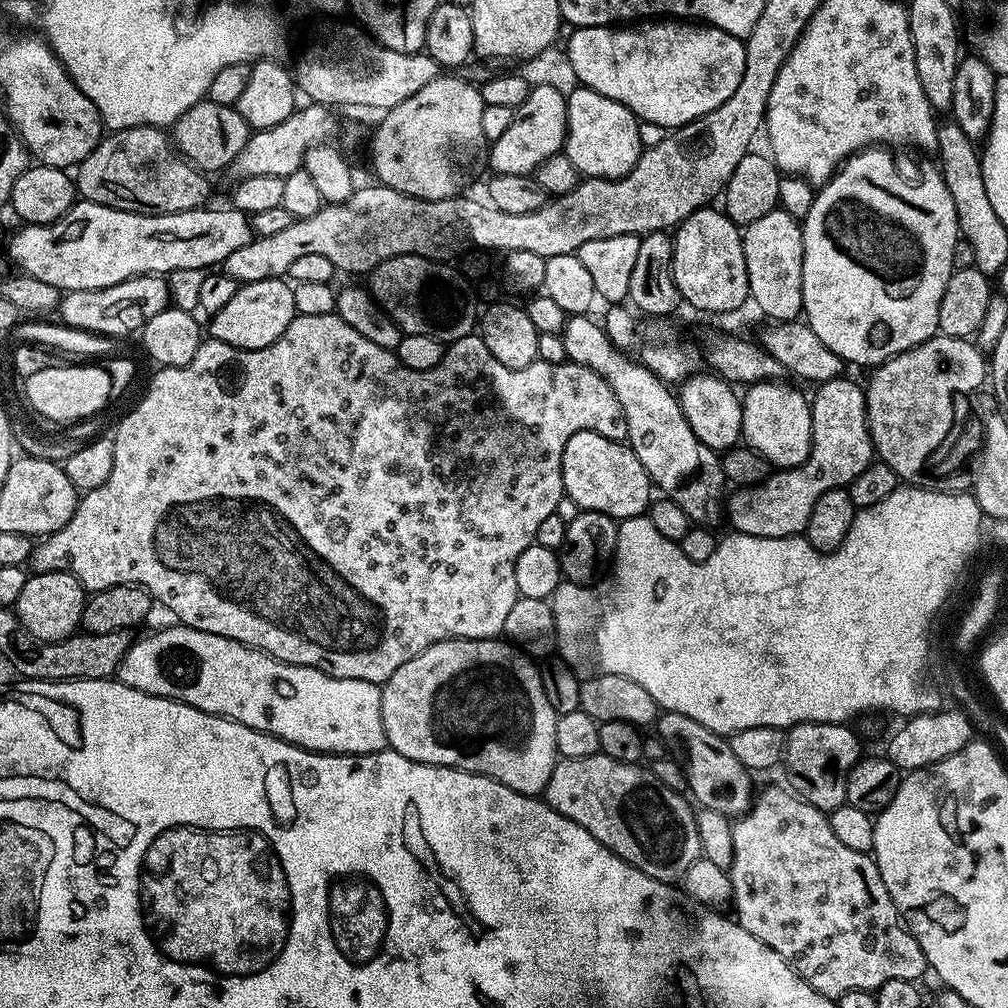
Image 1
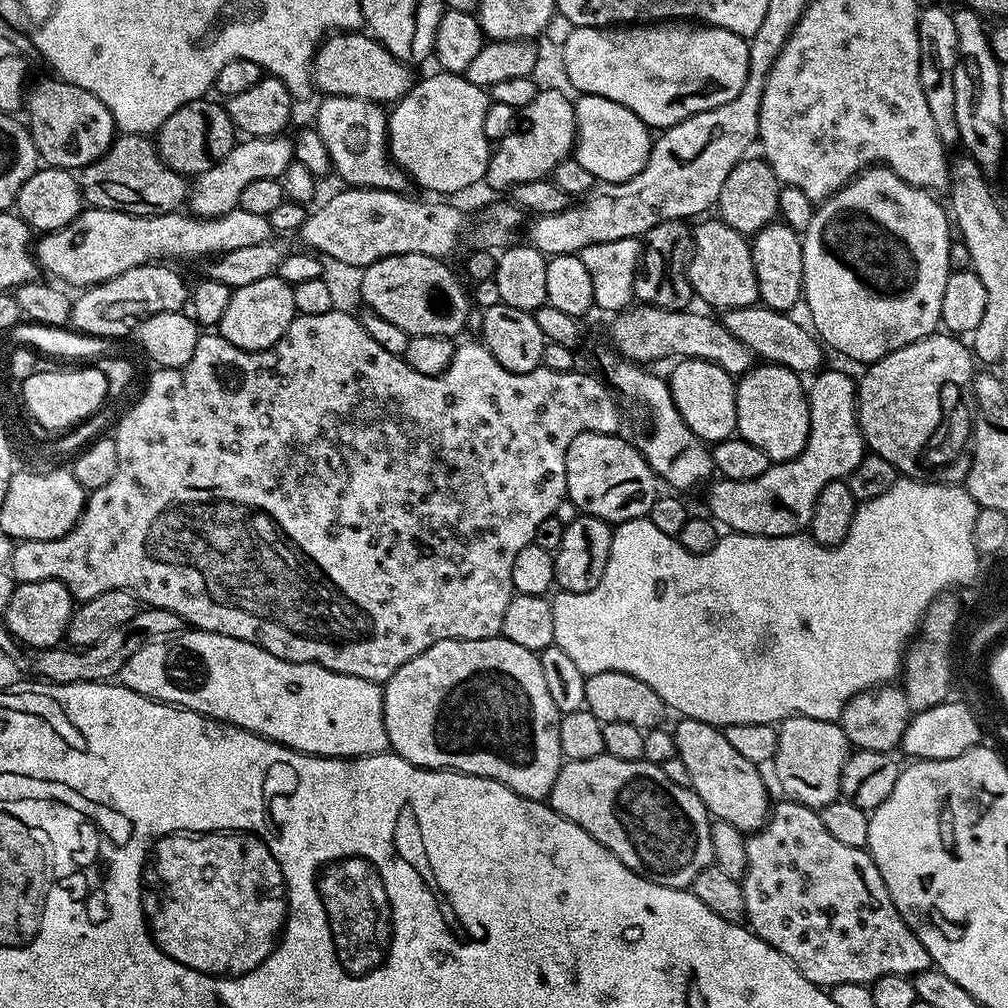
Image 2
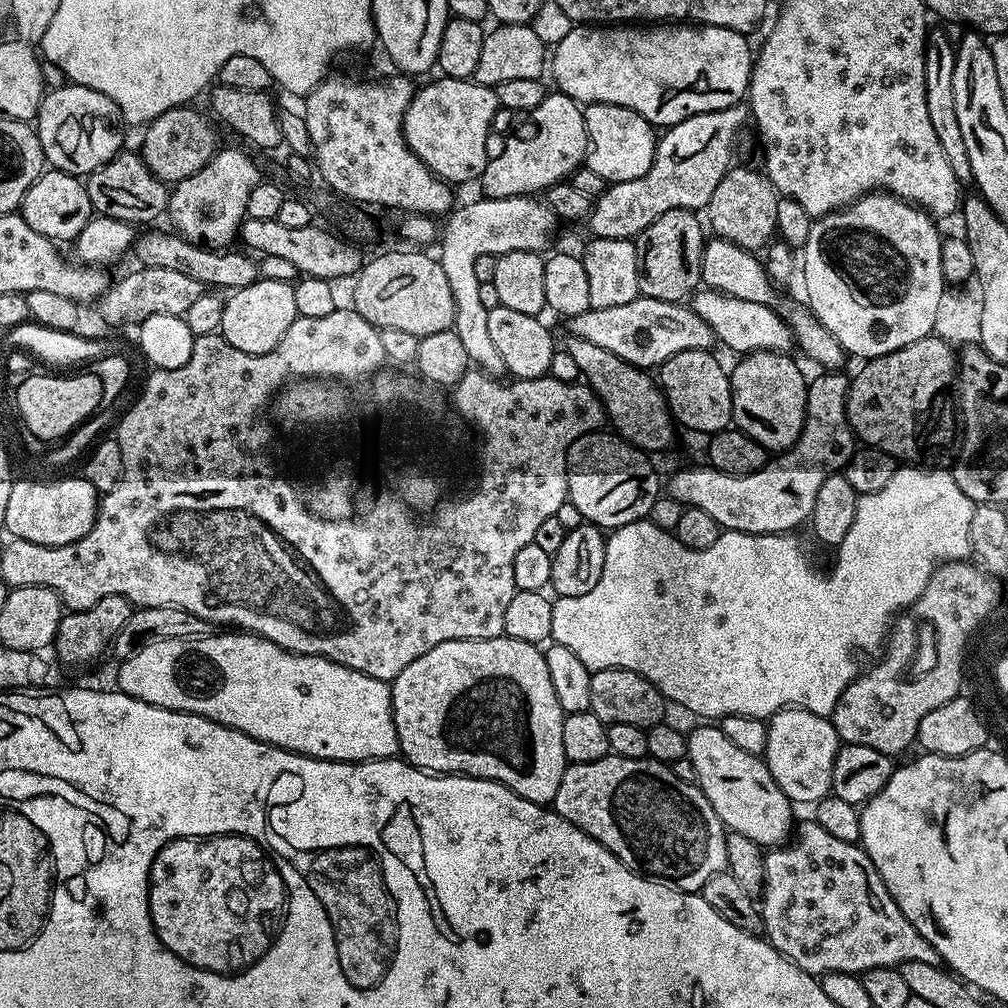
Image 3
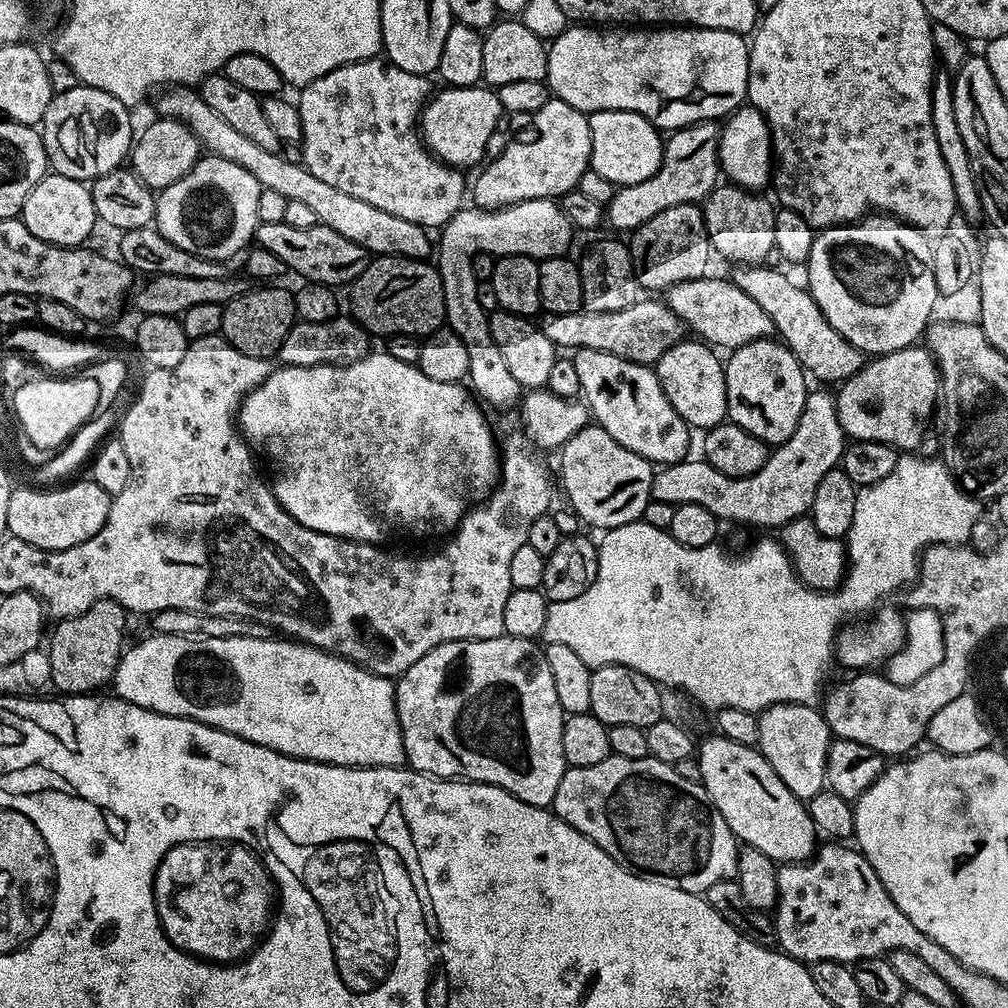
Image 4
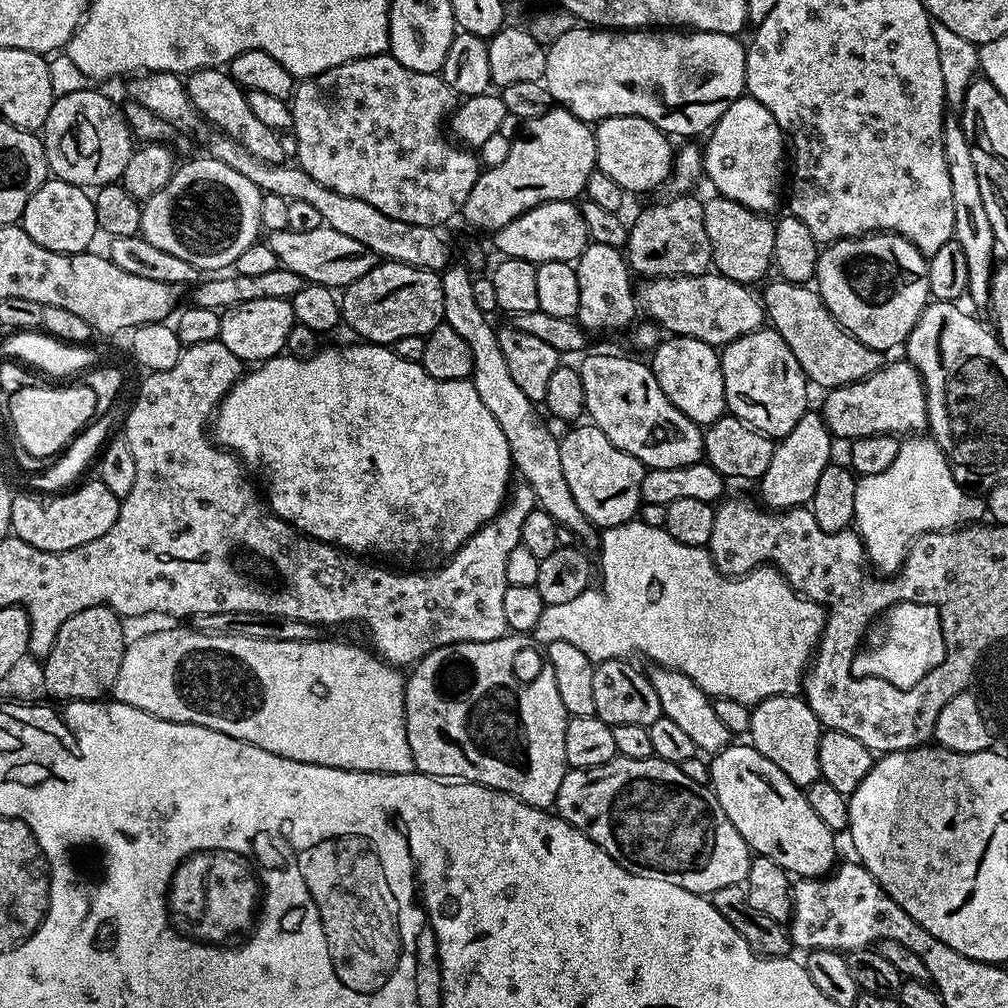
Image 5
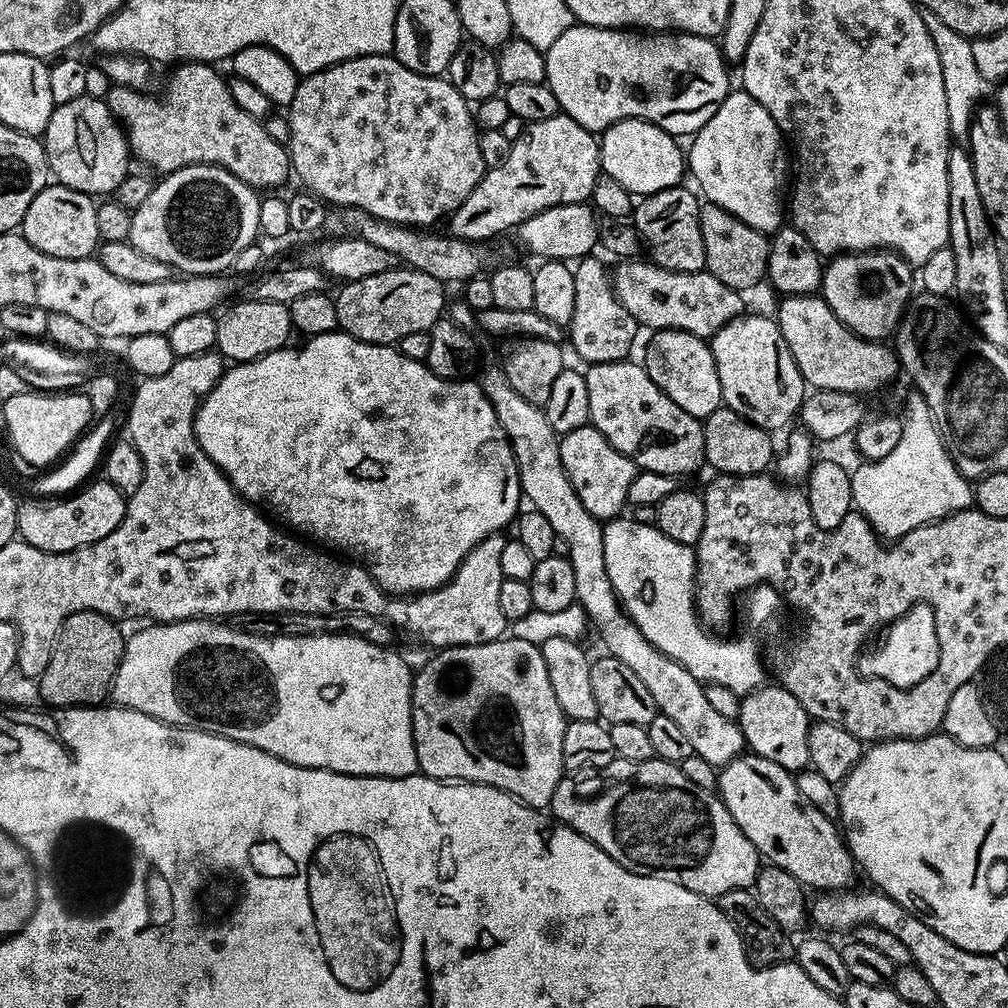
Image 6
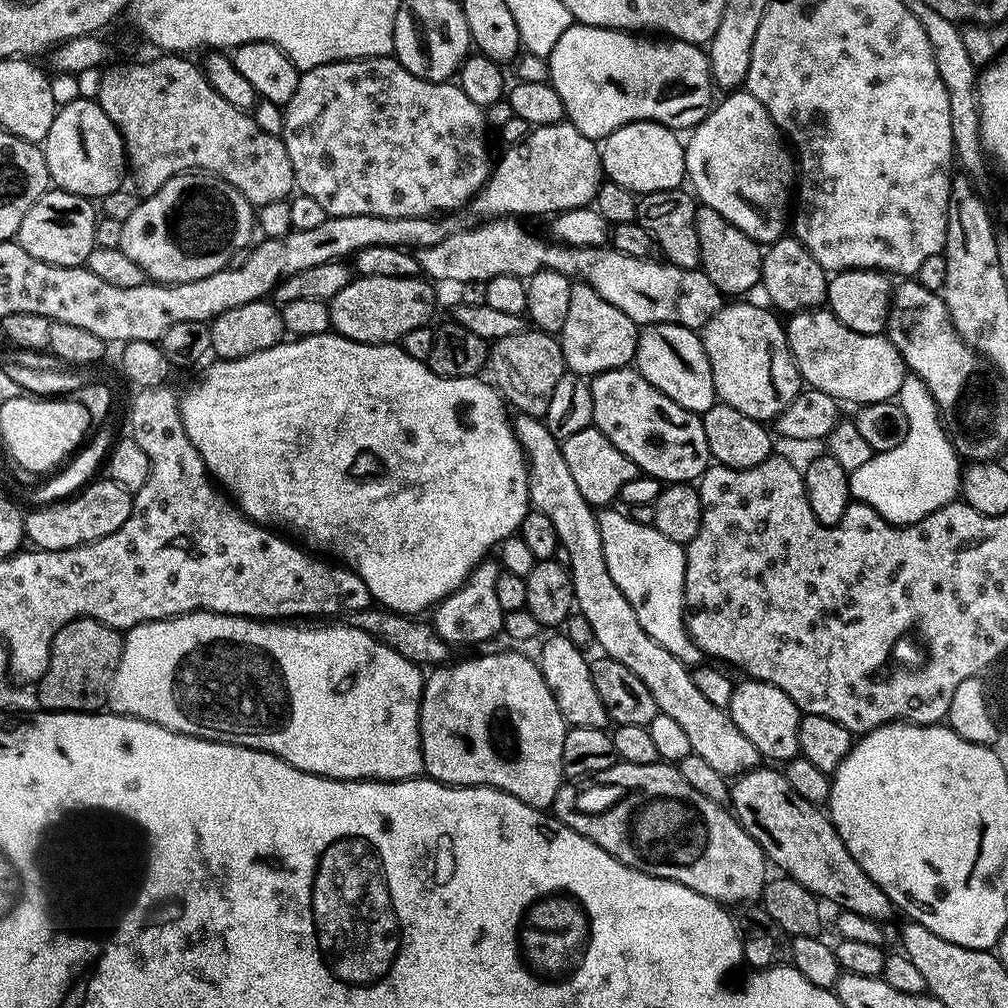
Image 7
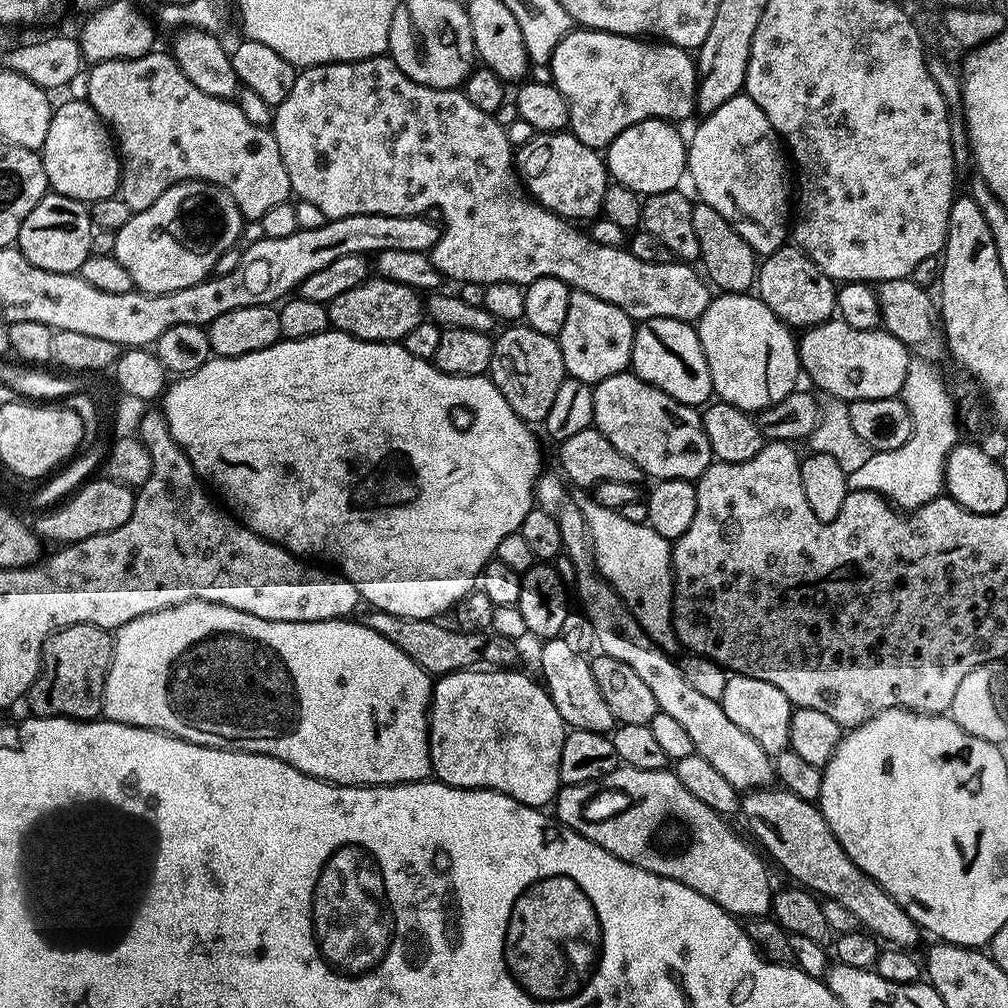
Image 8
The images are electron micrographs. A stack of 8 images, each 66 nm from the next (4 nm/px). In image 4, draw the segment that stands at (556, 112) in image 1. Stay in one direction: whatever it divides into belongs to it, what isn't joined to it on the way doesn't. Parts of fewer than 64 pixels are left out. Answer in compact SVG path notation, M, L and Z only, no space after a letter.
M550 98L542 110L532 115L530 124L536 131L533 140L510 141L501 150L500 156L492 161L489 159L475 173L476 181L470 184L470 200L475 207L505 208L518 202L559 198L573 191L579 185L582 174L589 171L592 147L590 122L585 113L574 110L574 106L566 102Z

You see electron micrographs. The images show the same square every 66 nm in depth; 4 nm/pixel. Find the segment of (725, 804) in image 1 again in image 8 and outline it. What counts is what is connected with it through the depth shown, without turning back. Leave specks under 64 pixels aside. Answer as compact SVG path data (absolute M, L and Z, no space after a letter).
M769 786L749 791L743 797L742 812L748 815L748 824L756 835L755 843L769 857L772 855L780 863L781 870L796 879L793 881L797 885L807 888L817 897L846 906L846 910L858 918L860 928L881 941L891 942L897 948L915 949L922 937L920 925L915 924L910 914L906 914L906 910L902 910L902 906L898 906L898 902L894 902L874 878L867 876L850 859L846 850L842 850L838 838L834 838L826 818L813 801L798 798L785 788Z

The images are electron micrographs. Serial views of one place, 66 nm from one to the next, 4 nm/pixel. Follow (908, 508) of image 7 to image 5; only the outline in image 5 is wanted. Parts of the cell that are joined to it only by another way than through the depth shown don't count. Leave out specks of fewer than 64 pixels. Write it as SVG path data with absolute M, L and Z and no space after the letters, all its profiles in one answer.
M924 434L908 439L901 443L898 458L886 470L859 477L854 490L854 528L864 543L867 563L880 574L899 572L908 555L908 545L923 532L947 532L983 521L986 516L985 501L954 478L935 440Z

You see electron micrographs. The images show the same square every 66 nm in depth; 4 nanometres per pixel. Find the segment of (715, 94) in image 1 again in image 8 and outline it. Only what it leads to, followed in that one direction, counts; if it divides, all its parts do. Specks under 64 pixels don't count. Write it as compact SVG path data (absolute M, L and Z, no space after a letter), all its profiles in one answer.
M573 30L569 32L566 38L562 38L562 42L558 42L558 46L552 52L550 61L552 69L552 83L555 84L558 91L564 95L568 103L568 123L573 136L578 138L578 142L582 142L586 146L590 146L594 150L607 149L612 143L612 139L618 134L622 134L622 130L626 130L630 126L634 126L643 120L655 120L657 118L667 117L667 112L676 112L675 119L677 121L684 120L688 115L693 115L696 107L696 61L693 53L687 48L679 48L667 42L653 42L648 38L637 38L634 36L619 36L613 32L597 32L595 30Z

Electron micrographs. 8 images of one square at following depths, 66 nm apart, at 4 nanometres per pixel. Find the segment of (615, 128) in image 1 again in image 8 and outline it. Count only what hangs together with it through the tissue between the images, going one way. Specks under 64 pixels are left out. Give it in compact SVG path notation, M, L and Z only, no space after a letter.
M664 118L655 120L643 120L618 134L612 139L612 143L606 149L606 167L608 175L613 181L630 190L640 193L641 197L647 198L659 192L671 192L679 189L680 179L685 179L686 165L688 163L688 150L685 137L680 137L680 132L675 128L675 123L667 124Z

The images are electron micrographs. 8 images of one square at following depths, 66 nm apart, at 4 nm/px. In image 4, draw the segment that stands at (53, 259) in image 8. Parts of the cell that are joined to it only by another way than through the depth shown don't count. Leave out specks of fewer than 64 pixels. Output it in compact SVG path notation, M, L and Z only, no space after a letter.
M49 174L42 177L38 186L30 190L22 206L19 219L23 220L26 230L34 238L53 244L59 248L79 248L95 228L98 228L92 189L85 181Z

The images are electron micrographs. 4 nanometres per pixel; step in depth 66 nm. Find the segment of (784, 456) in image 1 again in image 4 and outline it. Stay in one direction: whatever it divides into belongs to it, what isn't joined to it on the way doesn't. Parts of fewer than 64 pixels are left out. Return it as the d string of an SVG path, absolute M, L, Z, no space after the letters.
M776 338L755 340L741 348L733 348L727 356L723 361L727 419L762 438L769 446L787 442L798 426L798 418L802 418L810 391L804 367L798 358L794 358L792 351Z

